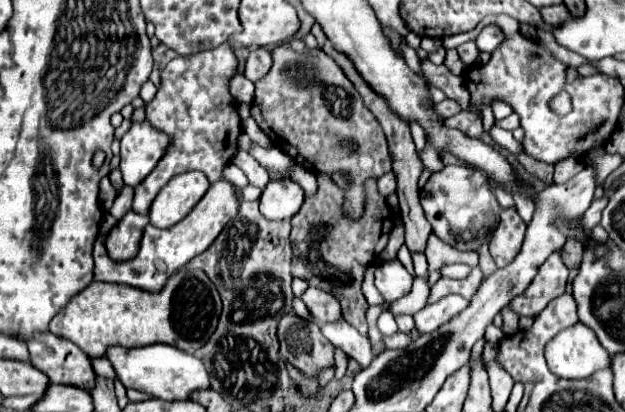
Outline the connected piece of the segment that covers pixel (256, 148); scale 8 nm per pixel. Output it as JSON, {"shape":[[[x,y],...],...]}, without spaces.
{"shape":[[[251,142],[249,154],[251,154],[267,172],[287,174],[287,172],[295,166],[295,160],[293,160],[291,156],[287,156],[285,152],[281,152],[279,148],[265,150],[265,148],[261,148],[257,142]]]}

